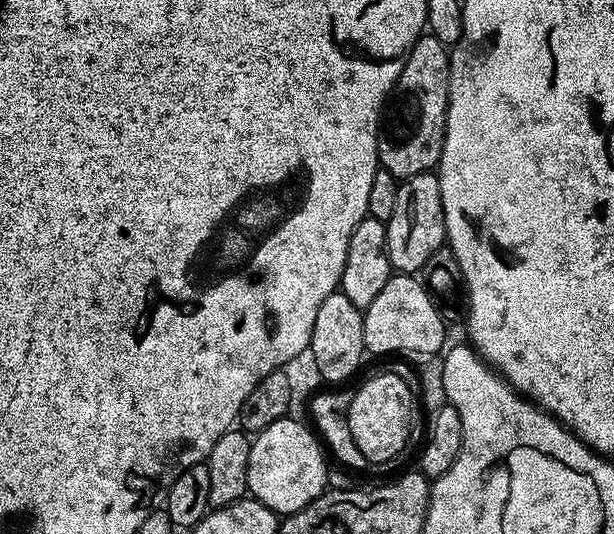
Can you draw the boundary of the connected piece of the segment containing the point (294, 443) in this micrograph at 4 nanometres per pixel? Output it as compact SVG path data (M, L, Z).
M285 418L255 433L250 450L248 492L283 518L302 510L328 488L329 465L324 465L325 449L317 433L307 423Z

